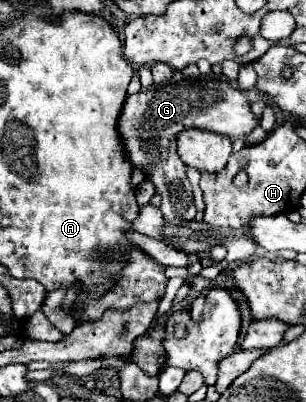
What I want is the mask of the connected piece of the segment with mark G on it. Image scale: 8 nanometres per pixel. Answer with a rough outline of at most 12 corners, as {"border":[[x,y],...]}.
{"border":[[227,80],[129,94],[119,132],[163,218],[195,218],[181,130],[243,138],[261,120]]}

